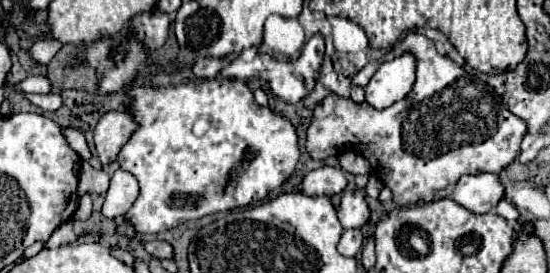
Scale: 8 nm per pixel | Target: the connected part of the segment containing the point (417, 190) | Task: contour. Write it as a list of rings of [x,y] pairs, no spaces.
[[[409,33],[405,51],[415,57],[417,65],[417,79],[409,97],[385,111],[377,111],[367,101],[355,103],[347,97],[327,95],[313,111],[305,143],[307,153],[321,161],[337,155],[337,151],[361,153],[369,161],[371,173],[391,189],[399,207],[419,201],[429,203],[463,175],[503,171],[517,157],[527,131],[525,121],[513,117],[495,99],[493,89],[481,81],[479,91],[477,79],[449,57],[441,57],[431,39]]]

